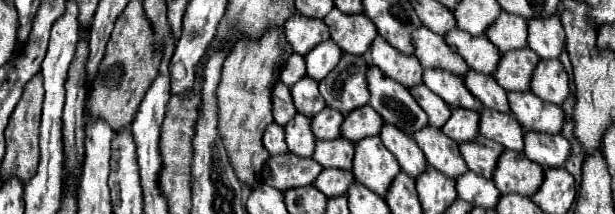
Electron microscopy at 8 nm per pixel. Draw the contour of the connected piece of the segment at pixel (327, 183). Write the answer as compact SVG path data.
M326 168L322 170L322 174L316 178L314 186L324 192L328 198L332 196L342 196L346 194L346 190L350 188L350 182L354 182L354 174L348 172L348 170L332 170L332 168Z

